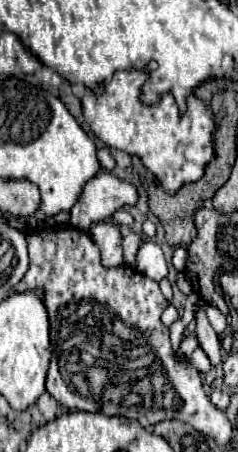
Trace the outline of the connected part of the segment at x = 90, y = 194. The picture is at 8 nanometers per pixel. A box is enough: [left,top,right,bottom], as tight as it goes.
[71,170,137,232]

